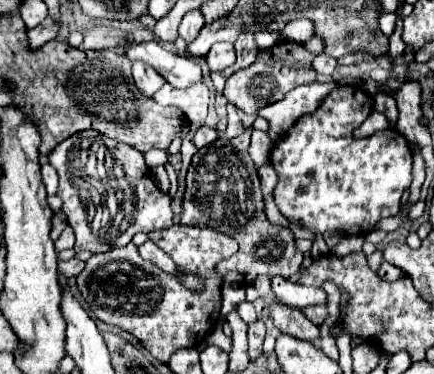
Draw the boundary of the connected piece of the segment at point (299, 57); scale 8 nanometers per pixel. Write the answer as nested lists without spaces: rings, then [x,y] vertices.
[[[280,41],[274,47],[268,49],[260,49],[256,55],[256,61],[250,67],[244,67],[240,71],[236,71],[228,81],[226,81],[226,89],[224,89],[224,97],[234,103],[240,111],[244,111],[246,115],[256,115],[258,109],[266,107],[268,103],[280,101],[284,99],[284,95],[298,87],[298,85],[306,85],[306,83],[314,83],[318,79],[318,73],[312,67],[314,61],[314,53],[308,51],[302,43],[294,43],[294,41]]]

